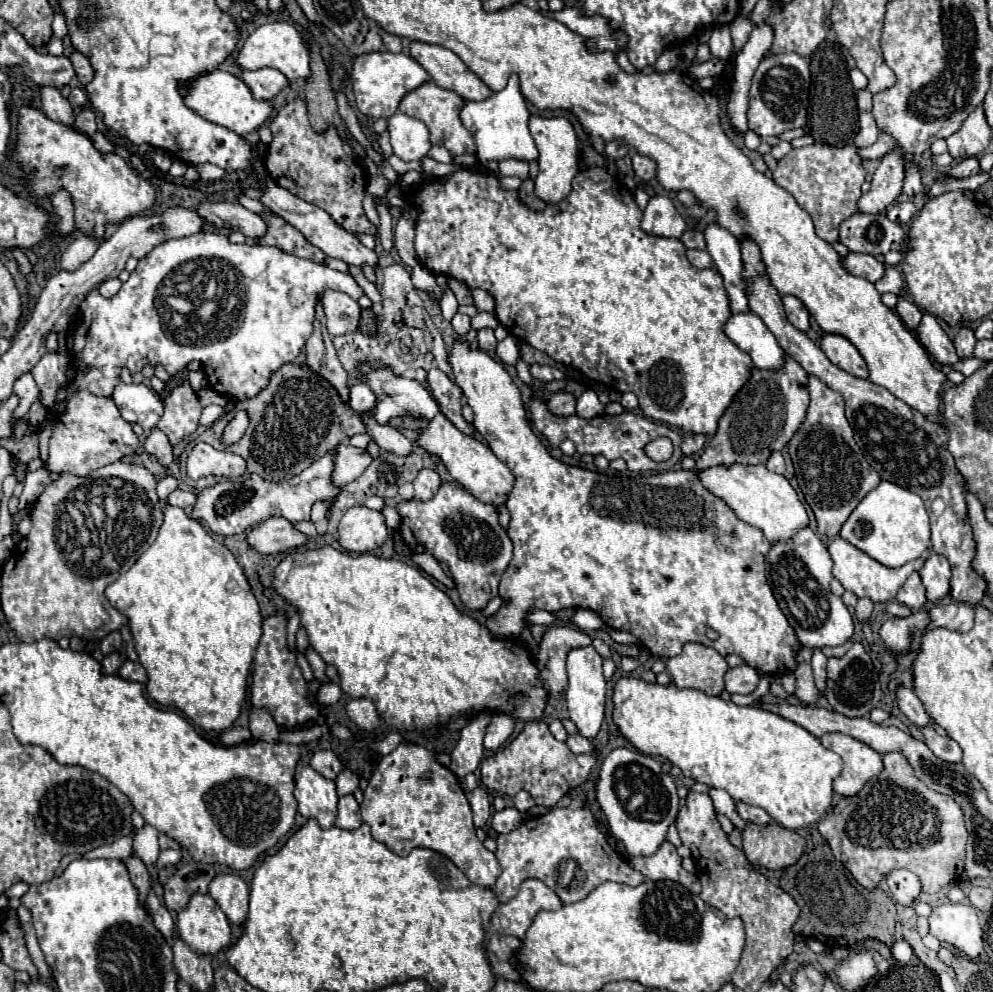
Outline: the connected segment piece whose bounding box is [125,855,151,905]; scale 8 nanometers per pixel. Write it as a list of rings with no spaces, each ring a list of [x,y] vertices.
[[[131,855],[131,857],[125,861],[125,865],[127,865],[127,869],[129,869],[129,877],[131,877],[135,889],[139,891],[139,903],[145,905],[147,895],[149,895],[149,889],[151,889],[147,867],[145,867],[145,863],[143,863],[139,857],[135,857],[135,855]]]

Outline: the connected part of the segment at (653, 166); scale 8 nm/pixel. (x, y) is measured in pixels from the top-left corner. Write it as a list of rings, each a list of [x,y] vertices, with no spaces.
[[[635,153],[633,155],[633,169],[635,169],[635,175],[641,179],[655,179],[657,177],[657,163],[651,157]]]

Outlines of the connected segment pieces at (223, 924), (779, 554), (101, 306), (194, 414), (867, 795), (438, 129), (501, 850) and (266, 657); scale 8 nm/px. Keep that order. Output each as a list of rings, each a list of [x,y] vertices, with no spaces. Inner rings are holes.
[[[193,893],[189,905],[177,913],[179,937],[201,955],[215,955],[225,949],[229,939],[229,919],[211,895]]]
[[[799,529],[789,543],[775,541],[765,557],[767,581],[773,595],[785,613],[787,621],[795,629],[801,645],[805,647],[835,647],[845,643],[853,635],[853,619],[849,609],[843,605],[841,597],[829,591],[831,575],[831,555],[825,543],[809,529]]]
[[[207,233],[169,239],[139,261],[115,297],[103,299],[99,291],[91,291],[81,303],[81,325],[73,332],[73,355],[75,367],[81,369],[85,365],[89,373],[83,377],[77,369],[75,381],[71,387],[61,389],[57,399],[67,399],[73,387],[109,397],[119,383],[117,377],[123,365],[135,373],[145,363],[161,363],[169,375],[175,375],[191,361],[203,363],[207,381],[217,393],[235,399],[255,397],[269,385],[269,377],[281,365],[295,361],[299,355],[311,335],[315,305],[325,289],[347,293],[351,299],[363,295],[363,289],[351,275],[295,257],[277,247],[255,243],[235,245],[227,237],[207,237]],[[207,273],[217,283],[213,297],[217,309],[207,329],[189,329],[189,317],[175,311],[167,303],[167,297],[199,297],[203,289],[197,291],[187,283],[203,283],[203,275]]]
[[[185,379],[169,391],[169,395],[163,399],[163,407],[165,413],[159,419],[157,429],[161,429],[169,437],[171,445],[177,445],[181,439],[185,439],[197,429],[201,403],[197,399],[197,393]]]
[[[885,753],[883,771],[865,783],[865,787],[855,797],[843,797],[829,813],[817,823],[819,835],[829,843],[835,859],[845,865],[845,869],[867,889],[877,887],[879,879],[891,869],[909,869],[921,881],[925,893],[939,893],[949,883],[957,881],[965,865],[965,843],[967,829],[963,825],[963,813],[959,805],[933,789],[929,789],[915,773],[903,753]]]
[[[427,81],[425,85],[419,85],[417,89],[409,91],[401,103],[399,103],[399,111],[409,115],[409,117],[415,117],[415,119],[421,119],[429,131],[431,131],[431,141],[433,145],[443,145],[445,149],[449,149],[455,157],[457,155],[463,155],[463,153],[475,153],[475,141],[473,141],[473,135],[461,125],[459,121],[459,109],[463,105],[463,99],[449,91],[449,89],[441,89],[437,87],[433,81]]]
[[[555,807],[547,815],[521,823],[515,831],[497,837],[495,857],[501,865],[501,875],[493,891],[501,903],[513,899],[519,885],[531,877],[553,889],[565,905],[583,901],[603,881],[639,885],[645,879],[611,849],[589,809]]]
[[[273,615],[267,617],[263,621],[263,635],[259,641],[259,647],[255,651],[255,661],[253,661],[253,681],[251,681],[251,703],[259,705],[259,707],[269,707],[275,723],[283,729],[295,729],[301,727],[313,719],[317,719],[319,711],[317,707],[313,707],[305,695],[309,691],[317,691],[319,683],[313,681],[311,685],[307,685],[303,681],[301,669],[295,663],[295,653],[291,653],[287,649],[287,641],[285,641],[285,615]]]

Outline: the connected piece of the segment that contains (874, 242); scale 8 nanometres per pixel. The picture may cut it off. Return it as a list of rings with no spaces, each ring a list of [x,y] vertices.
[[[855,213],[839,227],[839,243],[843,243],[853,253],[879,257],[893,249],[899,251],[903,241],[905,233],[901,225],[889,221],[885,215]]]

